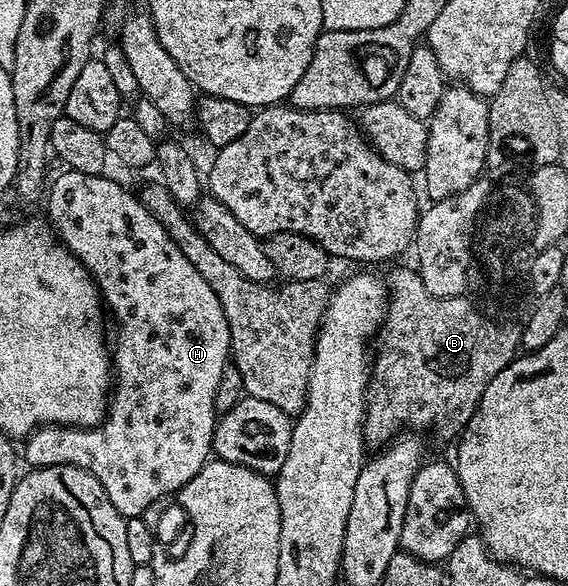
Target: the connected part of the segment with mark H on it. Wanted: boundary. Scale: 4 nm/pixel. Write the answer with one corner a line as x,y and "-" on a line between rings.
62,170
62,173
58,177
51,179
48,184
48,191
44,196
44,205
46,204
45,215
48,217
48,223
51,228
54,229
54,235
62,241
62,245
68,249
75,258
82,263
88,270
88,274
94,279
94,285
98,288
98,295
105,307
114,315
114,324
118,329
113,329
112,340
114,340
118,345
113,345
112,348
112,391
108,396
108,411
102,418
101,424
97,428
71,428
69,426
39,426
30,433
29,436
25,437
24,444
26,444
26,456
24,452
24,460
30,463
30,466
34,468
47,468
48,466
56,466
57,464
75,464
78,468
83,468
88,470
88,474
92,474
96,478
96,482
100,482
100,486
104,486
104,494
108,494
108,502
112,502
112,506
116,506
116,510
120,515
124,517
140,516
144,514
144,510
148,506
152,506
152,502
156,502
160,498
165,496
173,497
184,485
186,485
189,480
196,478
196,474
206,465
207,461
211,459
212,456
212,446
213,446
213,434
214,426
216,421
216,413
214,410
214,399
216,398
216,386
220,386
220,378
224,374
224,370
228,366
228,361
231,359
230,355
230,331
228,330
228,322
224,318
224,306
220,306
220,298
216,298
216,293
213,292
212,286
208,286
208,282
204,282
203,276
200,274
200,270
196,270
196,266
192,266
192,262
188,262
188,258
184,258
184,254
180,254
180,246
176,246
176,242
172,242
172,238
168,238
168,230
164,230
164,226
160,226
160,222
156,222
156,218
152,218
152,214
148,209
143,206
141,199
137,195
134,196
125,188
122,184
117,184
114,180
109,180
109,175
103,174
97,176
96,174
80,174
79,172
72,172
69,170

